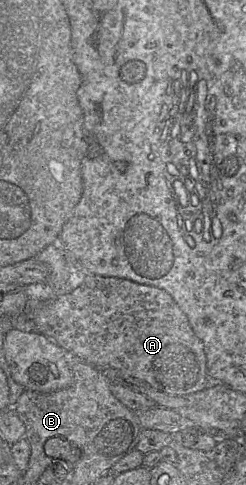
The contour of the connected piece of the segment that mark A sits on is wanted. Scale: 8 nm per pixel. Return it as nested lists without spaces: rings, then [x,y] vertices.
[[[87,274],[83,282],[70,293],[48,300],[29,299],[29,317],[34,323],[34,331],[48,337],[58,346],[72,353],[79,360],[93,367],[112,368],[121,371],[123,374],[140,380],[153,389],[168,395],[188,396],[205,389],[211,383],[201,340],[194,334],[186,315],[181,311],[173,298],[166,291],[157,287],[136,283],[128,279]]]

